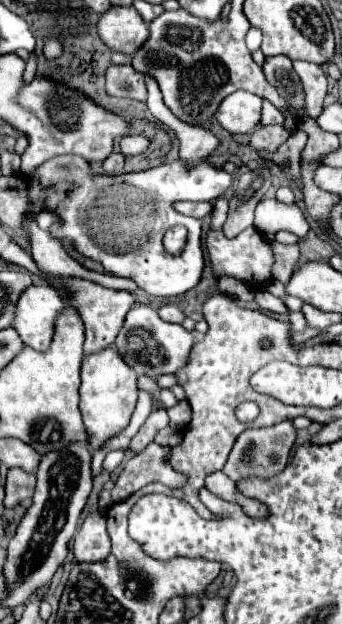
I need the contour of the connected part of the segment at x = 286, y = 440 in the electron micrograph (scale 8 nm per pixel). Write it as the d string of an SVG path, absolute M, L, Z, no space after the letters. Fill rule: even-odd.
M288 420L282 424L270 426L270 428L256 428L256 430L250 428L238 436L222 472L232 480L242 480L248 476L272 478L284 470L288 456L290 456L290 448L294 444L294 438L296 438L296 428Z

